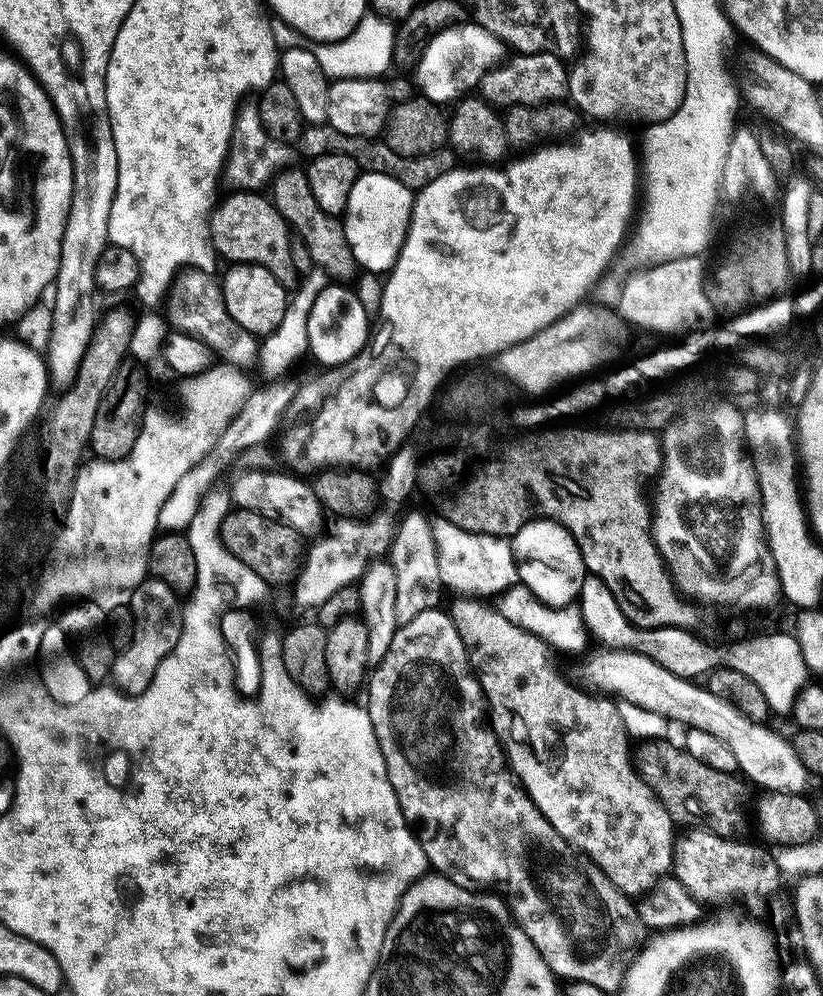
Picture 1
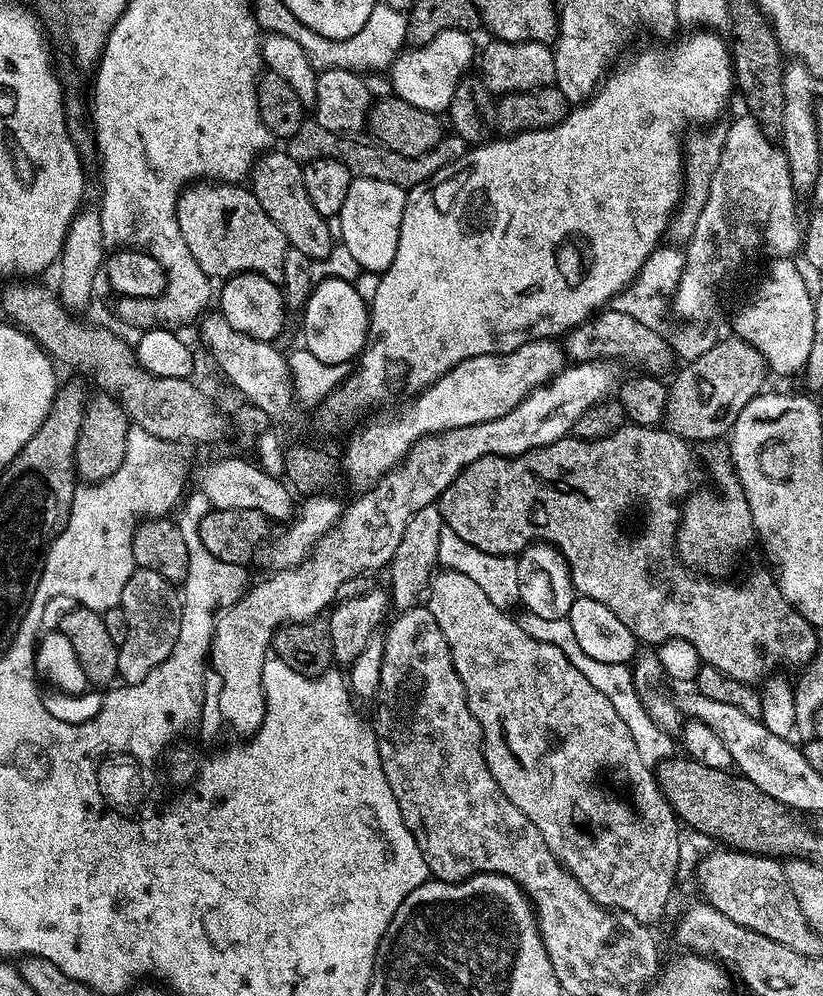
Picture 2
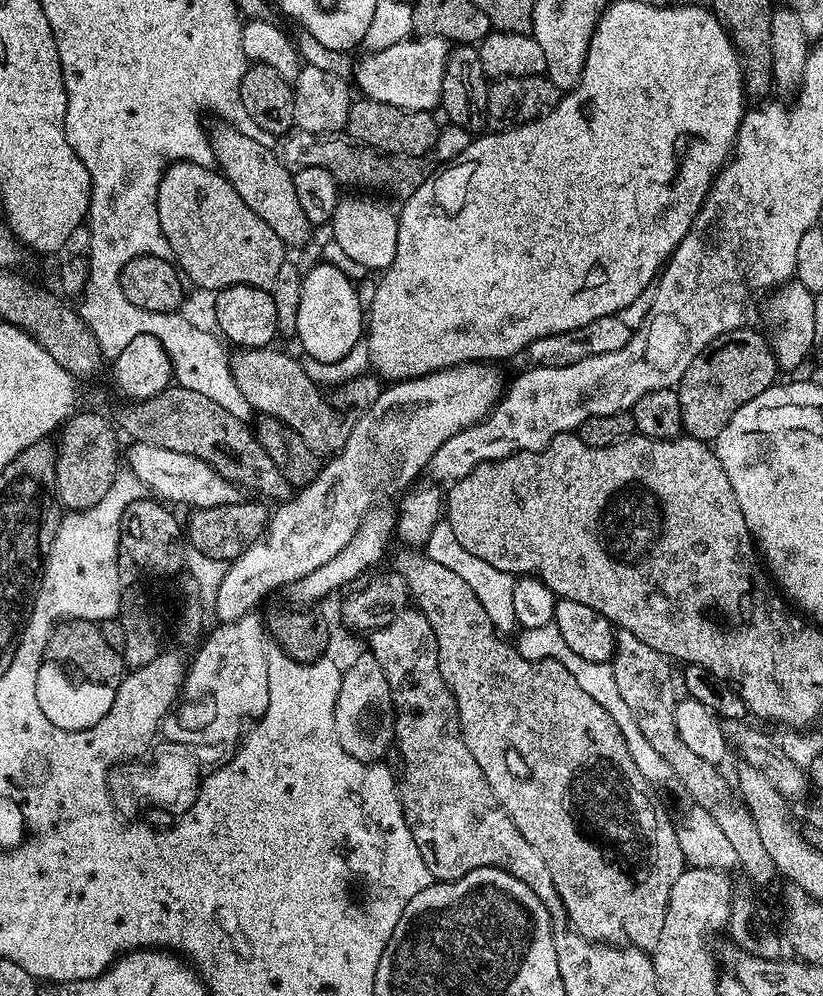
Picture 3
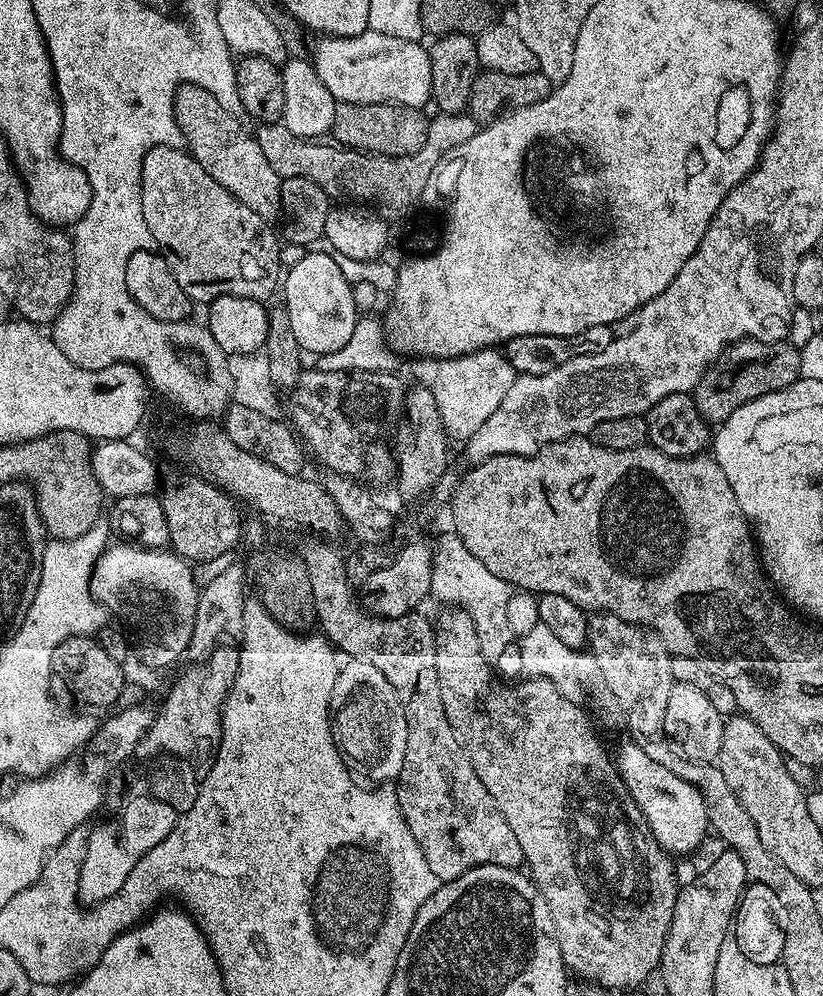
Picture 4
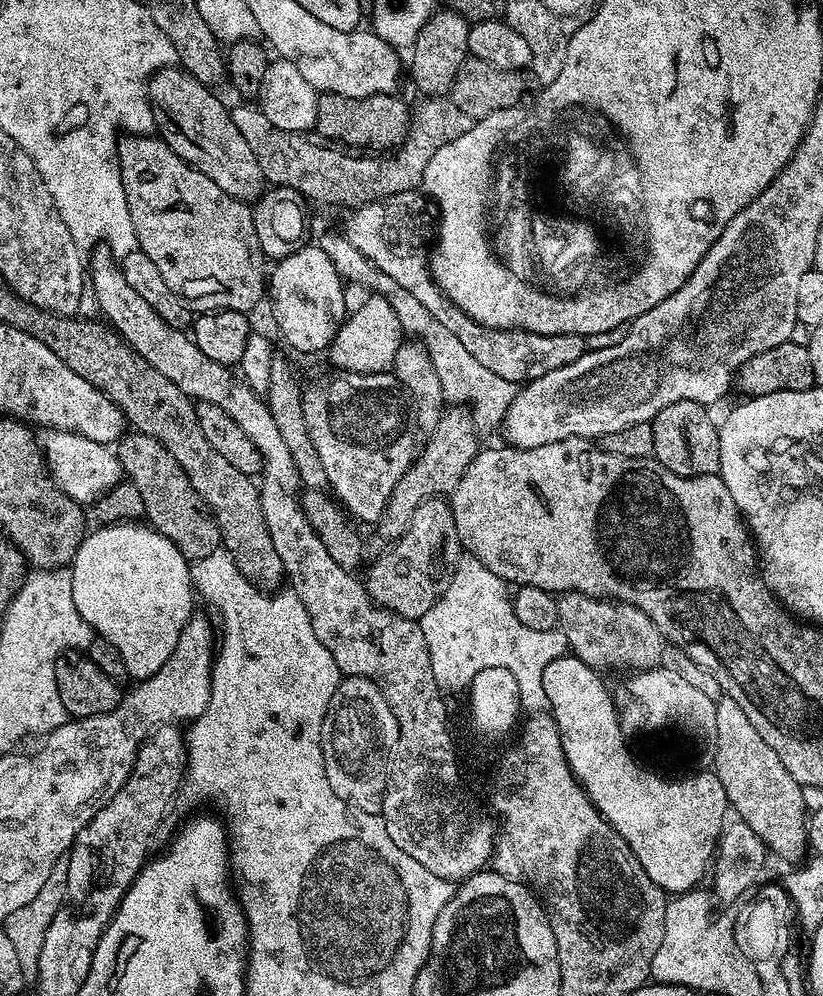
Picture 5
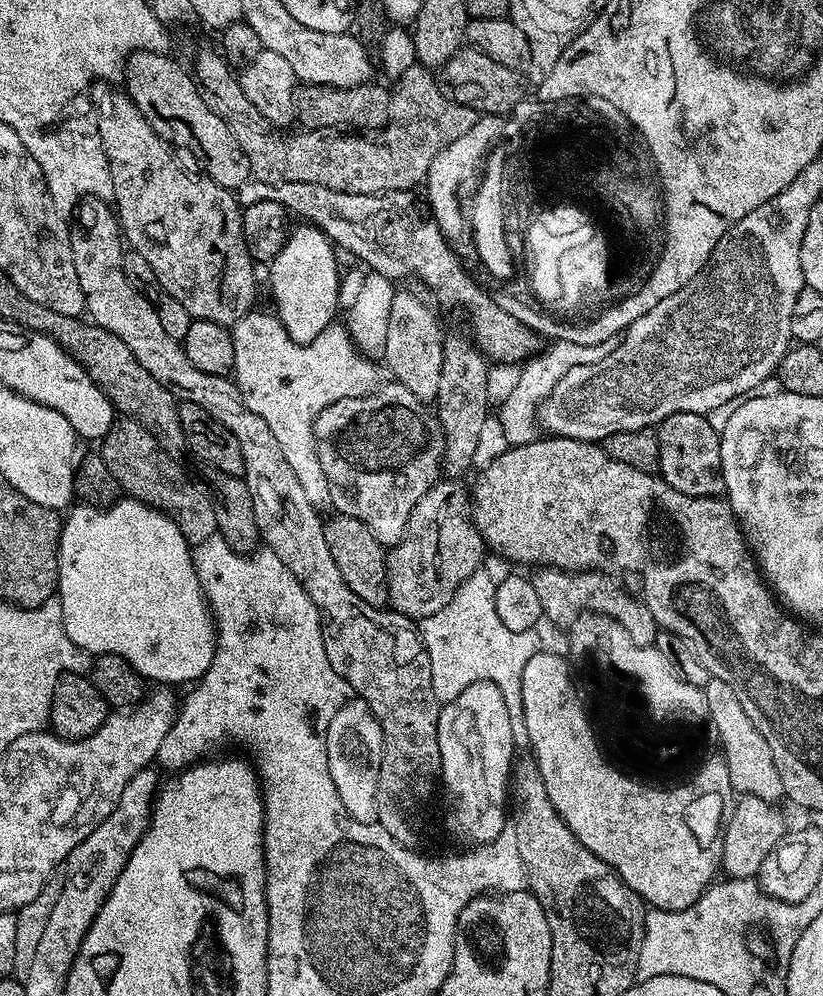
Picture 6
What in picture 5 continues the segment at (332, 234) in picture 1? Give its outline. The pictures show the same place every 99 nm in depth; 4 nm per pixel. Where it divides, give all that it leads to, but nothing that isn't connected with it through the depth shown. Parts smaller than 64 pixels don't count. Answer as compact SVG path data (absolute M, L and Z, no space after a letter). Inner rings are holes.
M179 66L160 68L148 80L148 101L154 110L155 131L185 162L194 165L214 186L236 200L255 202L264 195L266 181L246 138L238 134L231 111L209 85L198 82Z

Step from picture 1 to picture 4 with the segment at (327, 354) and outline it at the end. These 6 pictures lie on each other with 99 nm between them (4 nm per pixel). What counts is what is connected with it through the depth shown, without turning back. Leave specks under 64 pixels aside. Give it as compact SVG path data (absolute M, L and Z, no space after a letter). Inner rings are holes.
M308 250L301 260L296 260L292 264L292 269L285 271L282 276L282 292L284 288L284 300L282 307L290 318L290 330L294 330L294 338L298 338L298 346L305 353L319 358L331 352L341 350L346 346L346 342L353 333L358 319L356 312L356 296L353 285L348 284L346 278L338 268L334 258L328 257L319 250Z

